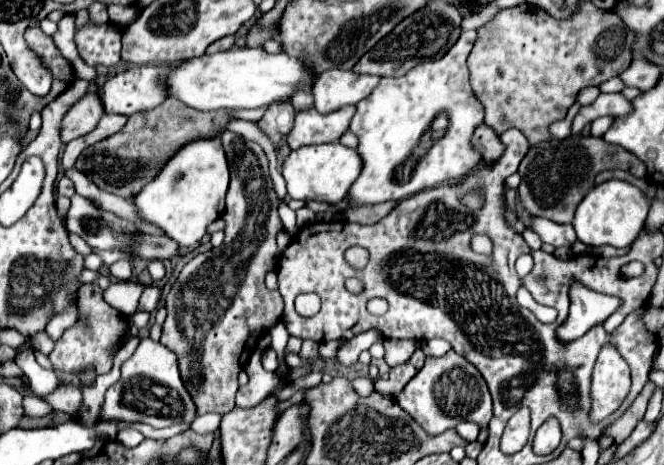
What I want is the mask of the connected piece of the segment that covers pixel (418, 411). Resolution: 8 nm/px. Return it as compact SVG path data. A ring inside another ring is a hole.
M449 351L443 357L429 357L423 369L405 385L399 393L399 405L429 433L441 435L447 429L457 427L461 421L487 427L493 415L491 395L481 373L459 353Z

